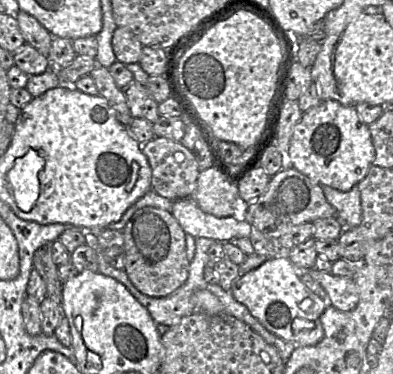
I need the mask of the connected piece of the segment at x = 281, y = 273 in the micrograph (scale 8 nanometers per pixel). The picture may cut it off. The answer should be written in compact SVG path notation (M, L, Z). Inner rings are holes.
M288 258L267 259L256 269L238 277L231 294L268 331L292 342L295 348L316 345L324 336L320 316L326 304L302 283Z

